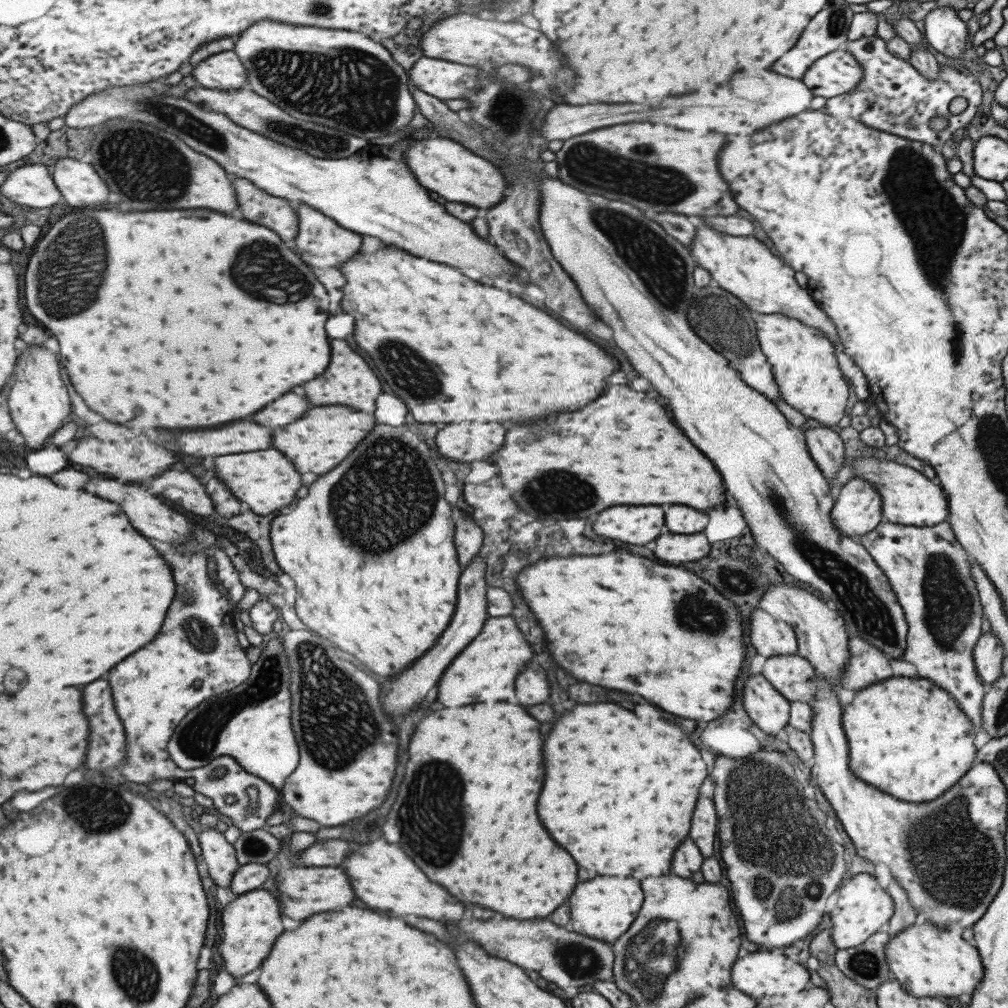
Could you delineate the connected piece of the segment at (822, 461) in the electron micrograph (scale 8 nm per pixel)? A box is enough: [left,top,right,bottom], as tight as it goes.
[803,422,845,479]

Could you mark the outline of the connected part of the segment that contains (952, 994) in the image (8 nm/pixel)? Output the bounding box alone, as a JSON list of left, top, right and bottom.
[884,919,982,1003]

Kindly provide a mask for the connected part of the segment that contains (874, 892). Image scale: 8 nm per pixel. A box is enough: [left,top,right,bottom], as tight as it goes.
[829,873,893,949]

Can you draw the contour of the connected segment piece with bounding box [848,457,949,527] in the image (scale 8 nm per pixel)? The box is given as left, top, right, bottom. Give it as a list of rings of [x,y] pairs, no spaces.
[[[857,457],[848,464],[854,476],[866,480],[878,492],[883,520],[891,524],[924,527],[947,521],[949,516],[945,493],[936,481],[930,481],[923,473],[890,460],[873,457]]]

